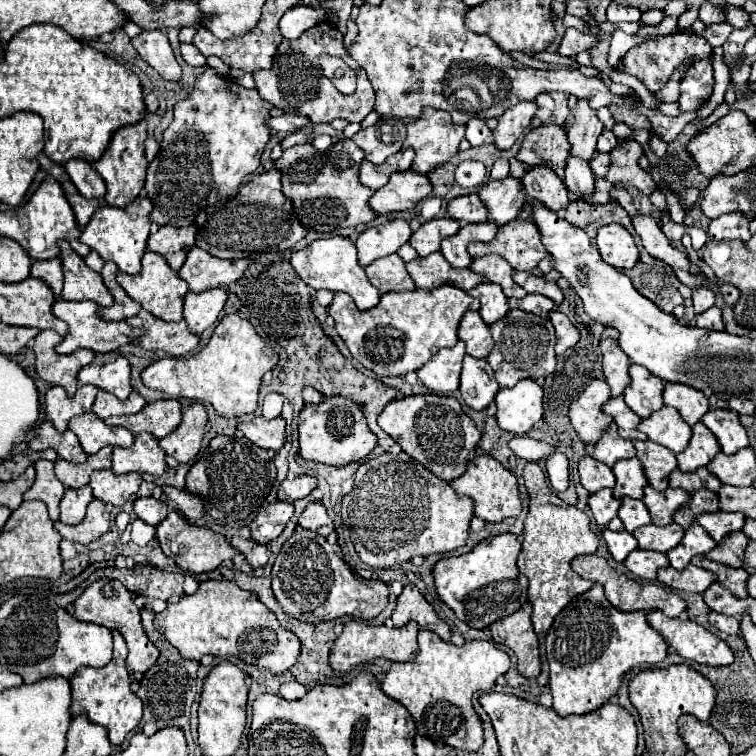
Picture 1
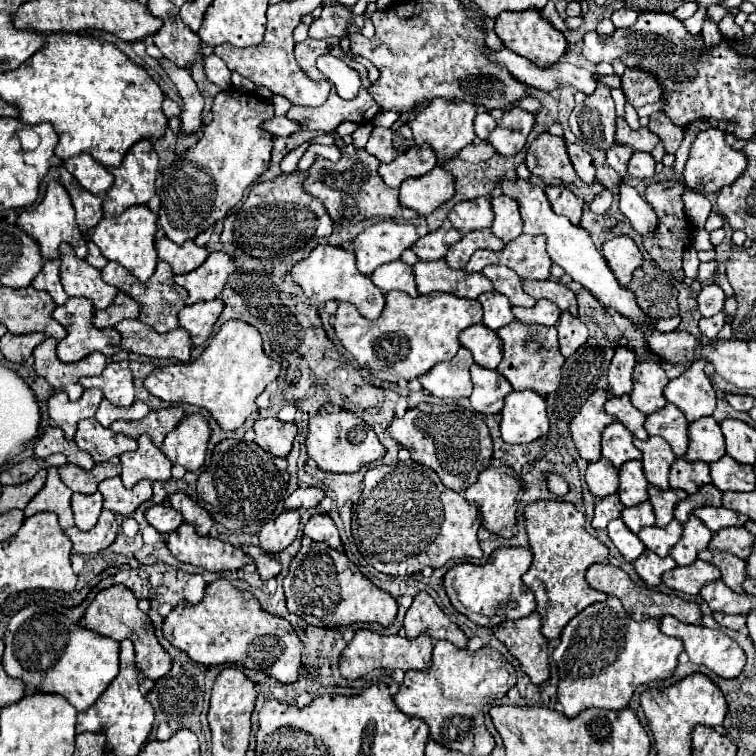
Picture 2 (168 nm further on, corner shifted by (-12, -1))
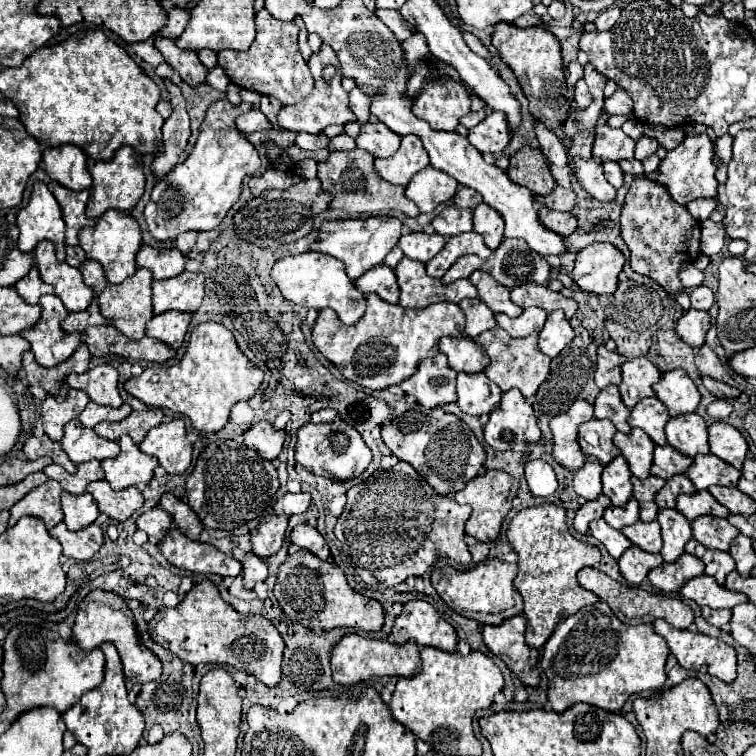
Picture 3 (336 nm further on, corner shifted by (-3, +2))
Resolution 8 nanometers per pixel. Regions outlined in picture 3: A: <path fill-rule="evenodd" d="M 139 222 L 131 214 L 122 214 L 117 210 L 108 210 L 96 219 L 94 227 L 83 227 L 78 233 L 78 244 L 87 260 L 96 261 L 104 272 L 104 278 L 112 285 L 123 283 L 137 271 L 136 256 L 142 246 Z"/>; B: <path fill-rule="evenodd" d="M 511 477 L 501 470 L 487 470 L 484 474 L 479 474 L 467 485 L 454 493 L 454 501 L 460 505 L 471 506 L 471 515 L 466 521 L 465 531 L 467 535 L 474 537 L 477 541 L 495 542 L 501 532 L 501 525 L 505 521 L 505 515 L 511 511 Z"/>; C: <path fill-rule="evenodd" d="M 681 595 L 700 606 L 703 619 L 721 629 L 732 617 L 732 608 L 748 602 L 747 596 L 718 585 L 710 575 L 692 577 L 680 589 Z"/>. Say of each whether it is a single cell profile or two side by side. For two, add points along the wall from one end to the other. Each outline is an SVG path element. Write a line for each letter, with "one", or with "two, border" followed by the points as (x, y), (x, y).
A: one
B: one
C: two, border (700, 608), (706, 605), (712, 608), (726, 607), (731, 609)

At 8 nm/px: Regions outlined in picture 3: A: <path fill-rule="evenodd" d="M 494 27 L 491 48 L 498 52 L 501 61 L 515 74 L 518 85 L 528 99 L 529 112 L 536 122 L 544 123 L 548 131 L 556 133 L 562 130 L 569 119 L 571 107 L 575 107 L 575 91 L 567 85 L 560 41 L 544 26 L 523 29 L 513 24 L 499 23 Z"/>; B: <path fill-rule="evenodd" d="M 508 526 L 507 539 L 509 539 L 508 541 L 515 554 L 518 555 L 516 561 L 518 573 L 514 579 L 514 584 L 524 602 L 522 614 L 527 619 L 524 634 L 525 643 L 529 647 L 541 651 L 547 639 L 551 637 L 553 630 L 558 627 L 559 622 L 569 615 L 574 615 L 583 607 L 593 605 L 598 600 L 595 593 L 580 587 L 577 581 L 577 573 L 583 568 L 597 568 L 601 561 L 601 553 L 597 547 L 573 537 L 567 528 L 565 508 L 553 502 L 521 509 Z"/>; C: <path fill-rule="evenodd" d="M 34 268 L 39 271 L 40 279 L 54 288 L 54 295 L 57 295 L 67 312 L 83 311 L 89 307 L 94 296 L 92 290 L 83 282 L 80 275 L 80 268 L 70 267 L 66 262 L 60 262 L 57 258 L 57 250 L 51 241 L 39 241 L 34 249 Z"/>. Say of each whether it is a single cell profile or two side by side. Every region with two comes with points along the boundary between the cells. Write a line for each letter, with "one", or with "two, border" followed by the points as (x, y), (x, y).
A: one
B: one
C: one

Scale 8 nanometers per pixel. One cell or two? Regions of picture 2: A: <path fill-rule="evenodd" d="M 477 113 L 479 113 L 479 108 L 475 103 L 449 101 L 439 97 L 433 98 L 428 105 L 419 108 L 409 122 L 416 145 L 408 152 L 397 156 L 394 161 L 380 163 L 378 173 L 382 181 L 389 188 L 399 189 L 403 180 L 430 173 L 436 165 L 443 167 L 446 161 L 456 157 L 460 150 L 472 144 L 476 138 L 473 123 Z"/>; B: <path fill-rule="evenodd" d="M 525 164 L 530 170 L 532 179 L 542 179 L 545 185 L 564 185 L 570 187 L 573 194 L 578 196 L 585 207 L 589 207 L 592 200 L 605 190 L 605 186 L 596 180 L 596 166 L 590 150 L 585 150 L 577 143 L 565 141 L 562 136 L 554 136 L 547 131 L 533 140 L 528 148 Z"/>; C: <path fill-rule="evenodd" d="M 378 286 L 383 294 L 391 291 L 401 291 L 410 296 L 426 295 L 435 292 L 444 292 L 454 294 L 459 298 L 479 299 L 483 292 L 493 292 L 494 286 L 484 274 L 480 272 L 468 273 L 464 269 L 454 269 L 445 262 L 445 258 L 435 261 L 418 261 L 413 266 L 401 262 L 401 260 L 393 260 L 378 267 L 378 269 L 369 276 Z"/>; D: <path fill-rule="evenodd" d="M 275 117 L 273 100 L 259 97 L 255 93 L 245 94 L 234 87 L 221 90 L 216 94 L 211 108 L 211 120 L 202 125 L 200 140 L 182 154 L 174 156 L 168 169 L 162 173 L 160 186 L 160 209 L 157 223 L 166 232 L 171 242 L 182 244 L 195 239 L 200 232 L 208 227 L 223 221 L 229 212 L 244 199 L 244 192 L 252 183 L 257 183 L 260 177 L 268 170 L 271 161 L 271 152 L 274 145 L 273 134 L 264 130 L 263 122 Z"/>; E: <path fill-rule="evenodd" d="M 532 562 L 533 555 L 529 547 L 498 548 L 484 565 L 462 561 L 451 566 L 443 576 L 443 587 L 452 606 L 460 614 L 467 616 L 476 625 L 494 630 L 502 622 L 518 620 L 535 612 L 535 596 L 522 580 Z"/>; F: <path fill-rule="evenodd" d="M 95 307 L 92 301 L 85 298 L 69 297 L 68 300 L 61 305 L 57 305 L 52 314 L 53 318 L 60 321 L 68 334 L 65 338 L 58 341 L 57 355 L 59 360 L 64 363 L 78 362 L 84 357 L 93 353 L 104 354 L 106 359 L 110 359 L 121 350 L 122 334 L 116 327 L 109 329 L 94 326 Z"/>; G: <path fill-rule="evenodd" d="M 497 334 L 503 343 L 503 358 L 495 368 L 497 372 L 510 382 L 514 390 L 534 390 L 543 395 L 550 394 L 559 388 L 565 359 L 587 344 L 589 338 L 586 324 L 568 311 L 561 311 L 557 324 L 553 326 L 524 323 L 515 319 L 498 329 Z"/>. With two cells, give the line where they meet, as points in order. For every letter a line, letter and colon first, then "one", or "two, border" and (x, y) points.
A: two, border (416, 144), (427, 143), (435, 153), (437, 164)
B: two, border (566, 141), (567, 155), (577, 175), (586, 183), (596, 180)
C: two, border (413, 266), (412, 270), (419, 294)
D: one
E: one
F: one
G: two, border (555, 325), (559, 352), (565, 358)

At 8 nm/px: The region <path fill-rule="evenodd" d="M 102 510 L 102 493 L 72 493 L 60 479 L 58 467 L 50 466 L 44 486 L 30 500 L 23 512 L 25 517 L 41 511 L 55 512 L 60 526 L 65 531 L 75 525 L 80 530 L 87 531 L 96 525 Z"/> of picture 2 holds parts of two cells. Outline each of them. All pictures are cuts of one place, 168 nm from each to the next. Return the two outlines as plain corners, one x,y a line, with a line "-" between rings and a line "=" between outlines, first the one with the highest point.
57,466
47,469
46,481
42,489
30,500
24,509
25,517
30,517
36,512
55,512
60,526
66,531
75,526
71,507
72,490
60,479
=
99,491
92,494
73,493
71,497
73,518
77,528
87,531
98,522
103,510
103,497

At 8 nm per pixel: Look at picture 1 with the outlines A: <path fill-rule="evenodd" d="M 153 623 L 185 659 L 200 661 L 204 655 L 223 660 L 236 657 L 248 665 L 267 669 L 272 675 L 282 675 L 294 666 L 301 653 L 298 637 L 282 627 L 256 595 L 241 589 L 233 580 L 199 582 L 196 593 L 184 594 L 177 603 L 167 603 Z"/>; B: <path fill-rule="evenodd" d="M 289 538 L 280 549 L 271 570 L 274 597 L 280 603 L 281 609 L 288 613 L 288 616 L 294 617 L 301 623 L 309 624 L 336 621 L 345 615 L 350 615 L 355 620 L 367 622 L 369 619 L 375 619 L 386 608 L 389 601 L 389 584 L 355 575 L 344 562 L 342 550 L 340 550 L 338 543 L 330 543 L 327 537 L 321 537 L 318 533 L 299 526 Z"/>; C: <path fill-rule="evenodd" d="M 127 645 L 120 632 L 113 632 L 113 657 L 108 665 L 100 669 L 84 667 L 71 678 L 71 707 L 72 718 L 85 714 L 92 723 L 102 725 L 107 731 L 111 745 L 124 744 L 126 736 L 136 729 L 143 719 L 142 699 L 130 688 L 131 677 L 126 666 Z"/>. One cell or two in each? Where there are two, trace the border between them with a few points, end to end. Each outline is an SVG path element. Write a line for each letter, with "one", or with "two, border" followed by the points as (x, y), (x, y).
A: one
B: one
C: one

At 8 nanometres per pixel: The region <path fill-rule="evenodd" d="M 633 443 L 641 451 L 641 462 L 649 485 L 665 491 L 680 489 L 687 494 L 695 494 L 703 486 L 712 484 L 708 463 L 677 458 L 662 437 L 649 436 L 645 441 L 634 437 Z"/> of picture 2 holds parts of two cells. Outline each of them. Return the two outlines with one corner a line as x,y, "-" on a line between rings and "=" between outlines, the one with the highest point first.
649,436
645,441
634,437
633,443
641,451
641,462
649,485
665,491
671,489
669,477
677,456
668,442
662,437
=
677,458
672,465
669,481
671,489
695,494
703,486
712,484
710,466
702,461
687,462
684,458

